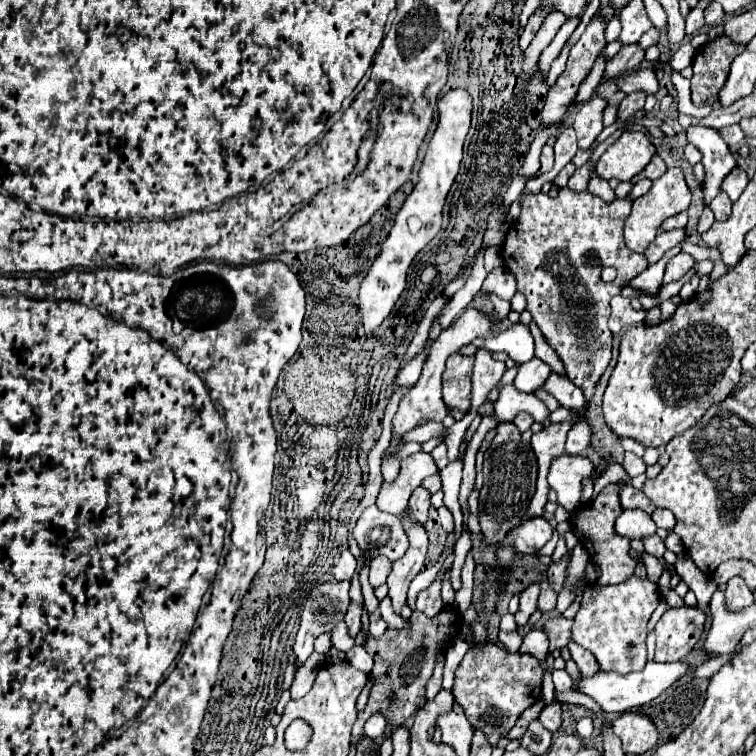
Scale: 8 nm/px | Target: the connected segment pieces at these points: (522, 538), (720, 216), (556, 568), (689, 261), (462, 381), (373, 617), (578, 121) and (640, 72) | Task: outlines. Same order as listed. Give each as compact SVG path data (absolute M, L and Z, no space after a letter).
M534 516L534 518L526 518L520 526L512 528L508 536L518 552L536 554L552 538L552 526L546 518Z
M720 192L716 196L716 200L712 200L710 210L714 212L716 220L726 220L730 216L730 212L732 212L732 202L728 200L728 196L724 196L724 192Z
M570 552L564 556L564 560L560 562L552 562L550 568L548 568L548 584L552 584L552 590L558 594L562 590L562 582L566 578L566 566L568 566L568 560L570 560Z
M680 252L678 256L674 256L668 264L666 264L666 272L664 272L664 284L680 280L690 268L694 266L694 258L690 254Z
M452 354L446 360L446 370L442 378L444 402L450 410L468 412L470 408L470 376L472 376L474 356Z
M374 610L374 612L370 614L370 636L376 638L376 636L382 636L384 632L386 632L386 622L382 620L380 612Z
M594 96L582 104L574 118L574 130L578 136L578 148L590 148L596 136L602 132L602 112L606 108L606 98Z
M638 68L624 78L618 78L616 84L626 94L638 92L638 90L642 90L646 94L658 94L658 90L660 90L660 82L658 82L656 72L652 68Z

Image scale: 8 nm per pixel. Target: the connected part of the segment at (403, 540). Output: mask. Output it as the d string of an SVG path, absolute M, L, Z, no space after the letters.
M370 506L362 512L352 530L352 536L360 550L370 558L382 554L394 562L408 550L408 538L402 530L400 518L388 512L380 512L376 506Z

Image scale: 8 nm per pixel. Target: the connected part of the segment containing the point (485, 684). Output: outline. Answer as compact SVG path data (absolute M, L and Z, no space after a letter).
M486 642L466 652L456 668L452 692L456 702L464 708L470 724L486 734L490 746L496 746L516 724L520 714L536 704L542 690L542 678L544 668L532 654L512 654L494 642Z

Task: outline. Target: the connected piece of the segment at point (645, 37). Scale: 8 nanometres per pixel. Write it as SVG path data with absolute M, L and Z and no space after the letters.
M650 28L648 32L644 32L644 34L642 34L642 38L640 38L640 42L638 42L638 44L640 44L640 48L644 48L644 50L646 50L648 46L656 46L656 44L658 44L658 40L660 40L660 32L658 32L656 28Z

